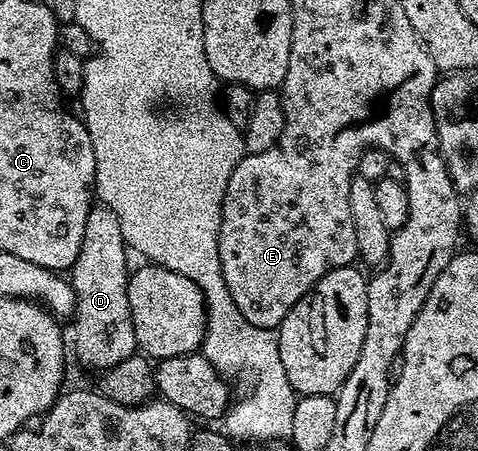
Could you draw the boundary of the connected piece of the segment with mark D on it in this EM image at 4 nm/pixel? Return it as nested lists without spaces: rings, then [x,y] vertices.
[[[103,207],[92,208],[86,219],[86,231],[82,231],[82,251],[78,251],[78,259],[70,270],[76,296],[70,345],[76,348],[77,359],[88,369],[109,369],[137,352],[128,298],[128,257],[130,250],[122,239],[118,215]]]

